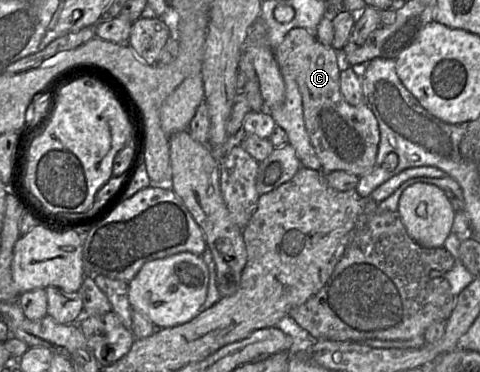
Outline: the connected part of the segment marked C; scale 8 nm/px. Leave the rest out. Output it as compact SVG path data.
M304 28L291 29L285 35L283 42L274 50L281 74L291 75L299 87L306 131L321 162L321 171L324 173L345 171L361 178L374 169L380 142L380 129L378 121L367 103L353 106L344 99L340 90L340 74L343 62L339 53L331 45L320 43Z

